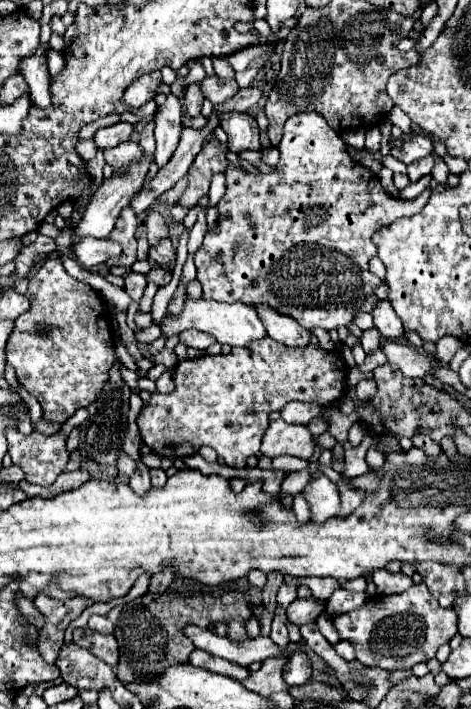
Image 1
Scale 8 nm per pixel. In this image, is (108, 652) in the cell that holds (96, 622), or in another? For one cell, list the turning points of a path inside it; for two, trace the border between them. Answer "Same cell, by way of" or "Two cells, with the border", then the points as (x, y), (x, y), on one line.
Two cells, with the border (88, 628), (90, 628), (92, 631), (95, 631), (96, 633), (101, 633), (102, 635), (113, 635)

